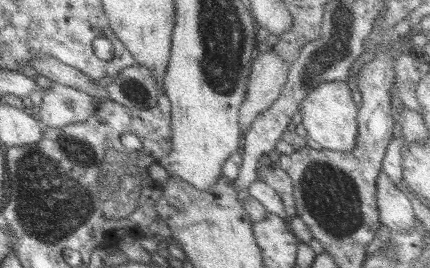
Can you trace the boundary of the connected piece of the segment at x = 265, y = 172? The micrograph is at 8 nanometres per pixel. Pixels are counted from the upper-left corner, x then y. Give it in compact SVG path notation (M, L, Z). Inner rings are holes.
M267 160L260 165L258 175L259 181L263 181L281 197L285 212L287 212L287 219L297 216L297 209L293 198L292 180L289 175Z

